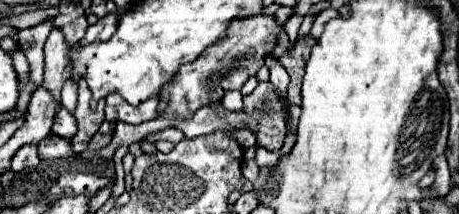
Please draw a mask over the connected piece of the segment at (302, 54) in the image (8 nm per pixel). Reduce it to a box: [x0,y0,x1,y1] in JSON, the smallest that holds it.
[280,36,316,104]

